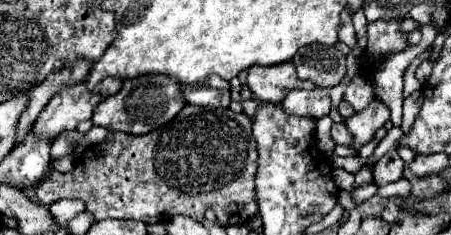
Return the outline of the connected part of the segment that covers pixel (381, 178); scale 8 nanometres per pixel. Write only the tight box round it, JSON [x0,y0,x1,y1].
[375,149,405,185]

